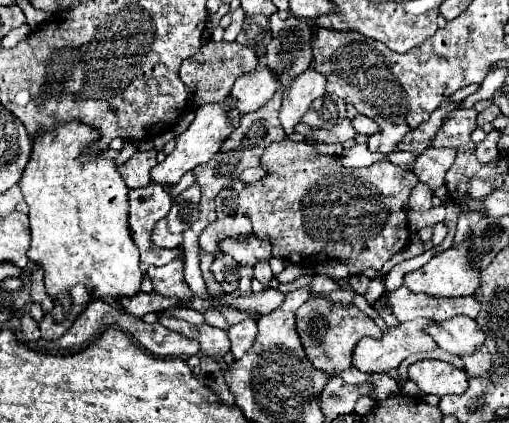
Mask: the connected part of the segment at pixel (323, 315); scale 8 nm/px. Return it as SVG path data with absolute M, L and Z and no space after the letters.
M309 297L309 301L305 301L305 305L301 305L301 309L297 311L295 325L311 365L315 369L321 369L329 377L353 367L353 349L357 341L361 341L361 337L383 337L383 331L375 319L367 317L357 307L343 307L339 303L327 301L325 297Z

